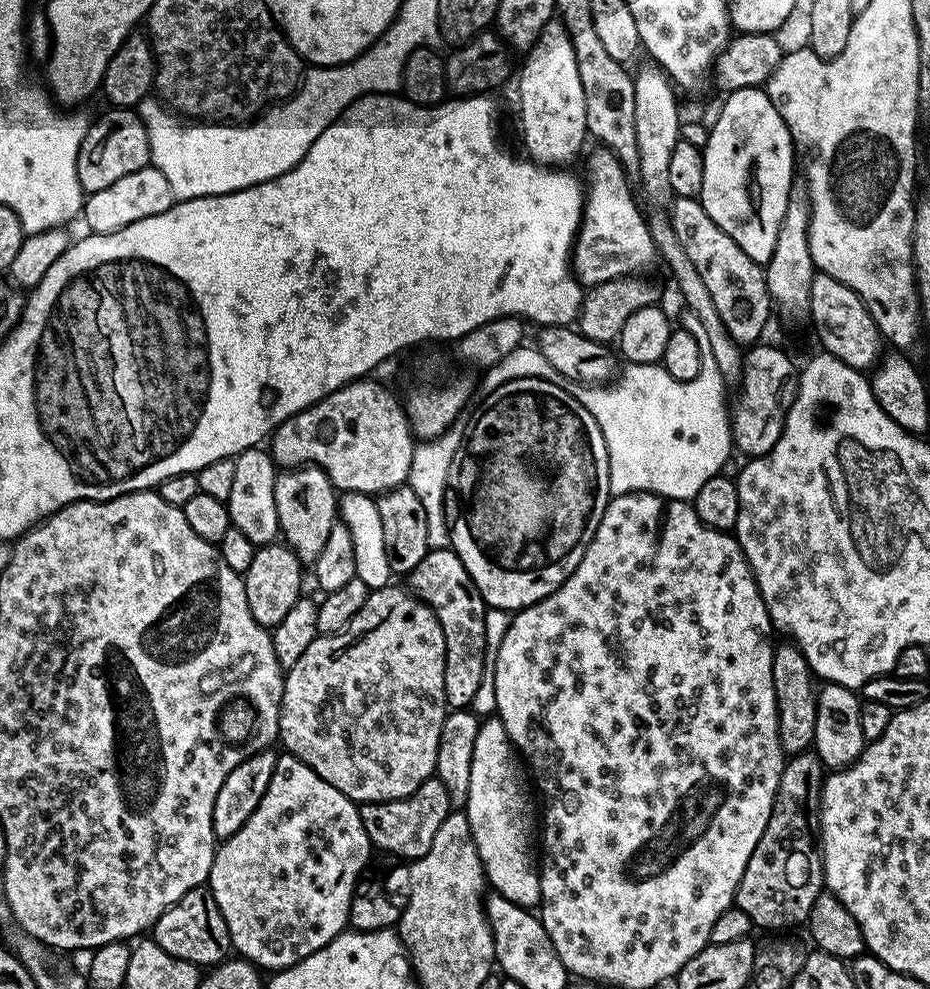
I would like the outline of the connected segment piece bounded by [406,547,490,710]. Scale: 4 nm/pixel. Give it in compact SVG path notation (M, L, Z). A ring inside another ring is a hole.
M451 547L429 550L422 558L422 562L418 562L418 566L414 566L414 570L407 573L406 580L407 587L425 604L432 607L432 612L446 634L444 689L448 708L467 709L482 683L483 671L490 662L484 621L484 599L480 597L480 591L476 588L476 583L473 582L466 566Z

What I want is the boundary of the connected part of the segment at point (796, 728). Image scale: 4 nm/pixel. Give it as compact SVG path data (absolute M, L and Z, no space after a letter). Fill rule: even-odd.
M777 643L772 654L772 677L774 678L774 694L778 710L778 730L780 745L789 757L799 752L809 751L814 745L814 722L818 718L816 694L818 680L812 668L806 662L802 650L795 643Z

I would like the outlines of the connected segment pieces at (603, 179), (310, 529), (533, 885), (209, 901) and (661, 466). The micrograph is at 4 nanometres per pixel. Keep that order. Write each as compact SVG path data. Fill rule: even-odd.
M600 146L597 149L588 160L588 192L570 261L572 275L584 286L639 273L639 268L648 268L658 260L649 221L640 213L628 189L624 165L609 148Z
M301 466L281 471L274 482L274 502L278 505L280 536L300 560L301 565L315 565L330 530L338 523L338 492L321 468Z
M499 718L485 719L474 744L470 768L470 794L466 805L470 830L484 863L487 883L491 887L493 884L496 887L493 889L510 902L531 909L540 902L538 860L532 857L532 831L538 828L538 808L532 805L527 783L521 757L506 734L506 726L502 726Z
M204 886L190 890L173 908L164 911L156 920L155 932L154 941L162 950L197 966L223 964L233 951L230 930L226 930L226 918L222 918L222 910L218 910L212 891Z
M701 335L700 372L692 380L676 380L664 369L663 363L630 364L625 363L615 382L603 386L585 386L566 378L566 374L558 374L558 370L548 368L546 378L554 382L562 390L566 390L598 422L602 430L602 438L608 451L608 473L610 474L609 493L621 496L631 492L653 492L655 496L663 496L665 501L695 501L698 490L710 482L710 478L721 475L725 471L724 463L728 455L734 452L730 412L724 408L724 388L726 381L714 362L714 350L710 350L710 338Z

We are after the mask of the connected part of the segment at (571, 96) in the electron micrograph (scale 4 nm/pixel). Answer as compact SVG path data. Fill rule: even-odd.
M559 19L548 21L540 36L527 49L524 65L520 68L520 124L524 127L524 148L531 159L540 166L556 166L572 160L586 141L586 106L582 94L582 80L578 78L578 66L574 58L572 38Z

